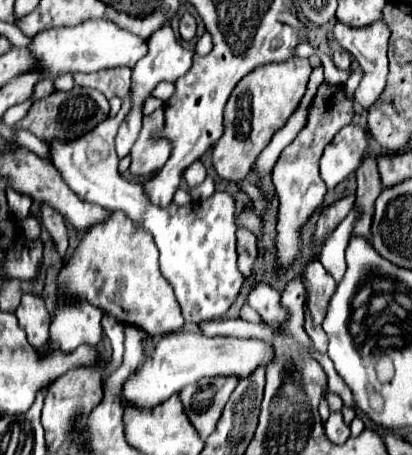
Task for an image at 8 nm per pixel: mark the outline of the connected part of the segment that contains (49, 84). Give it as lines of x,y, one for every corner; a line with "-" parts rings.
44,79
44,81
40,81
40,83
38,83
38,87
34,87
32,99
34,99
34,101
38,101
38,99
44,99
44,97
48,97
50,93
54,93
54,81
48,81
48,79

